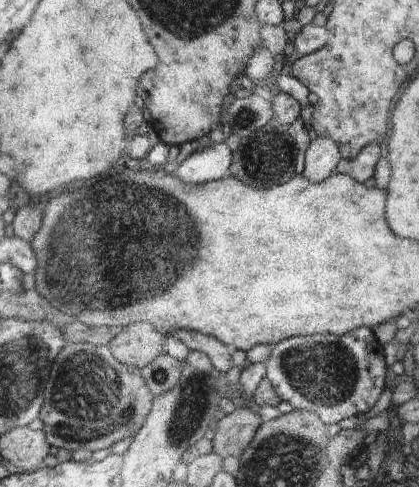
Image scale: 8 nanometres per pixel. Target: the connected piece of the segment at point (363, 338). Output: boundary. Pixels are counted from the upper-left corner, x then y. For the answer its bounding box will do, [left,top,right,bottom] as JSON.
[263,327,386,425]

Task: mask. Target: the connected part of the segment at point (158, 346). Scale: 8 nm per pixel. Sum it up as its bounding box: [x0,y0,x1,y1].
[111,322,168,369]

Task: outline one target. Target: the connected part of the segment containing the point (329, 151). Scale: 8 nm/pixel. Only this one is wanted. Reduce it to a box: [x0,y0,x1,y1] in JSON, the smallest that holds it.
[302,136,339,183]

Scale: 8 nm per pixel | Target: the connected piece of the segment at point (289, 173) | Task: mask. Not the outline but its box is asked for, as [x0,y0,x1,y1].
[230,122,297,189]

